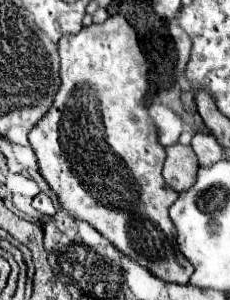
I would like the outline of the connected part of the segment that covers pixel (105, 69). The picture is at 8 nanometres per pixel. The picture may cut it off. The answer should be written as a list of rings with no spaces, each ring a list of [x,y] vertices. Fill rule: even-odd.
[[[111,16],[103,24],[91,24],[77,34],[65,34],[59,40],[59,56],[61,88],[47,116],[29,132],[29,142],[39,158],[41,176],[69,214],[89,222],[115,248],[135,258],[157,278],[187,284],[191,278],[191,264],[179,264],[175,226],[169,218],[169,206],[175,202],[177,192],[171,190],[161,176],[165,148],[159,144],[157,128],[145,106],[145,94],[149,90],[147,60],[139,48],[135,30],[123,16]]]

